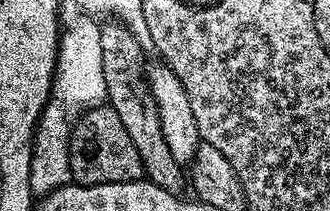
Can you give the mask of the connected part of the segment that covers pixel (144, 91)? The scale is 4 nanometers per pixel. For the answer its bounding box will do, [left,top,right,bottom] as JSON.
[100,22,188,193]

